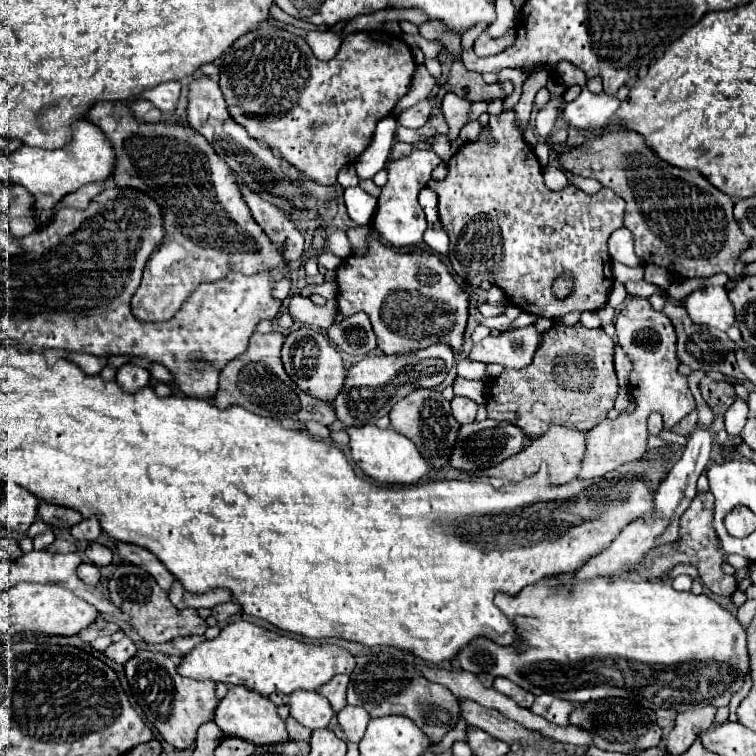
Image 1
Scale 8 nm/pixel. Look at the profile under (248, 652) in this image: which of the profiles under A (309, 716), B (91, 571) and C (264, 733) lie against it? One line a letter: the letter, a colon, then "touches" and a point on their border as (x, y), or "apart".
A: touches (303, 690)
B: apart
C: touches (250, 689)

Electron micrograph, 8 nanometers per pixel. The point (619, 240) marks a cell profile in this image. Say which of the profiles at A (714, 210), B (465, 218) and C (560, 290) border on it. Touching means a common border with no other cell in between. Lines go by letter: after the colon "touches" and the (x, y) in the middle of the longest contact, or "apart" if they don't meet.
A: touches (634, 244)
B: touches (608, 240)
C: apart

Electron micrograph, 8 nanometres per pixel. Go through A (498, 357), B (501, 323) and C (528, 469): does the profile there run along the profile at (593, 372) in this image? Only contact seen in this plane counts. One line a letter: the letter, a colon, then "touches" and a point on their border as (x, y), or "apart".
A: touches (532, 360)
B: apart
C: touches (558, 425)

